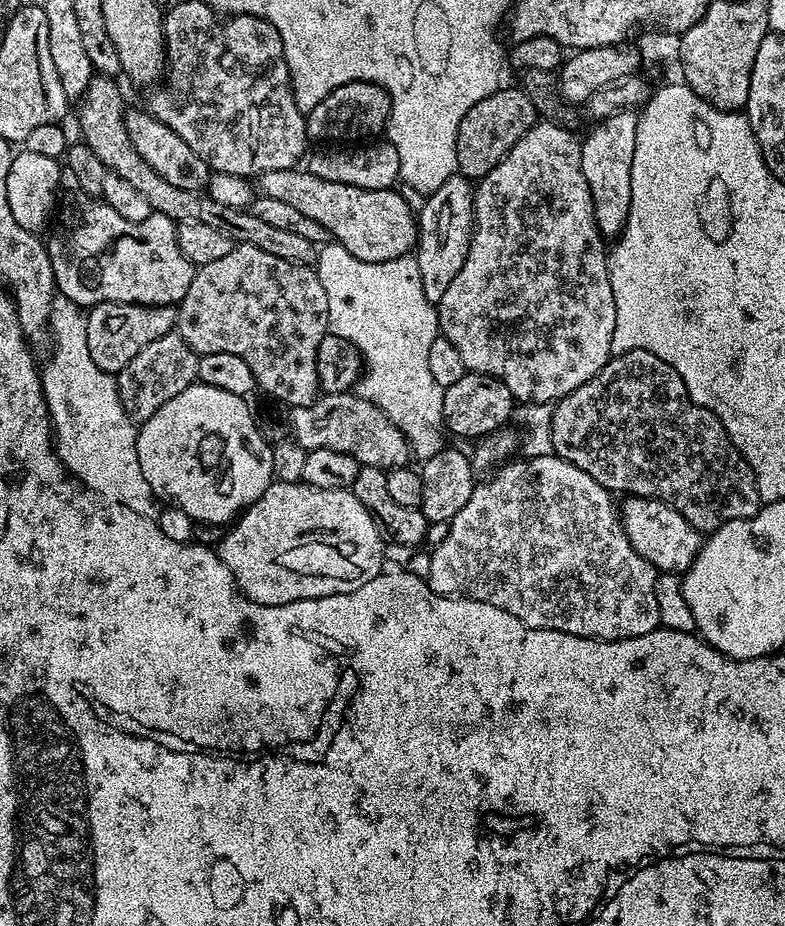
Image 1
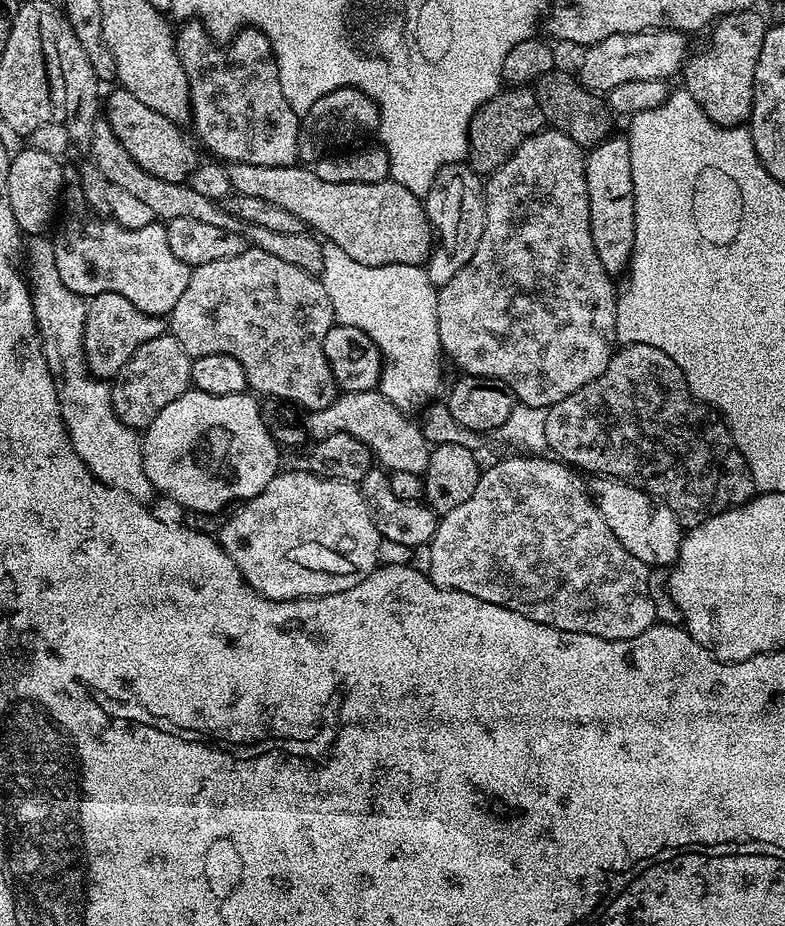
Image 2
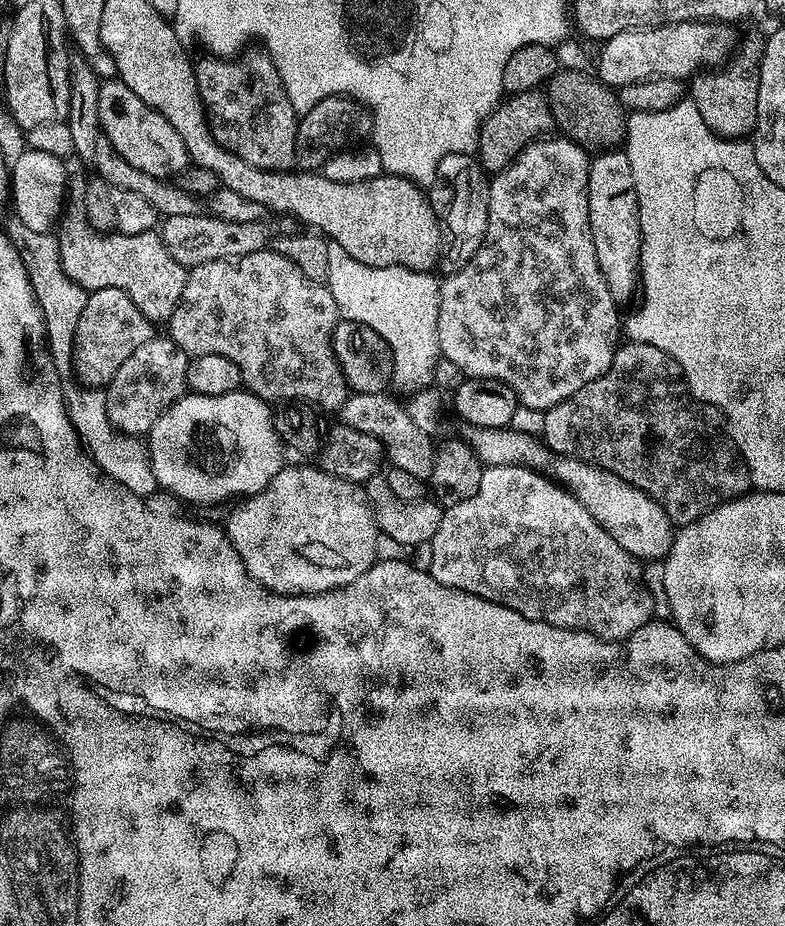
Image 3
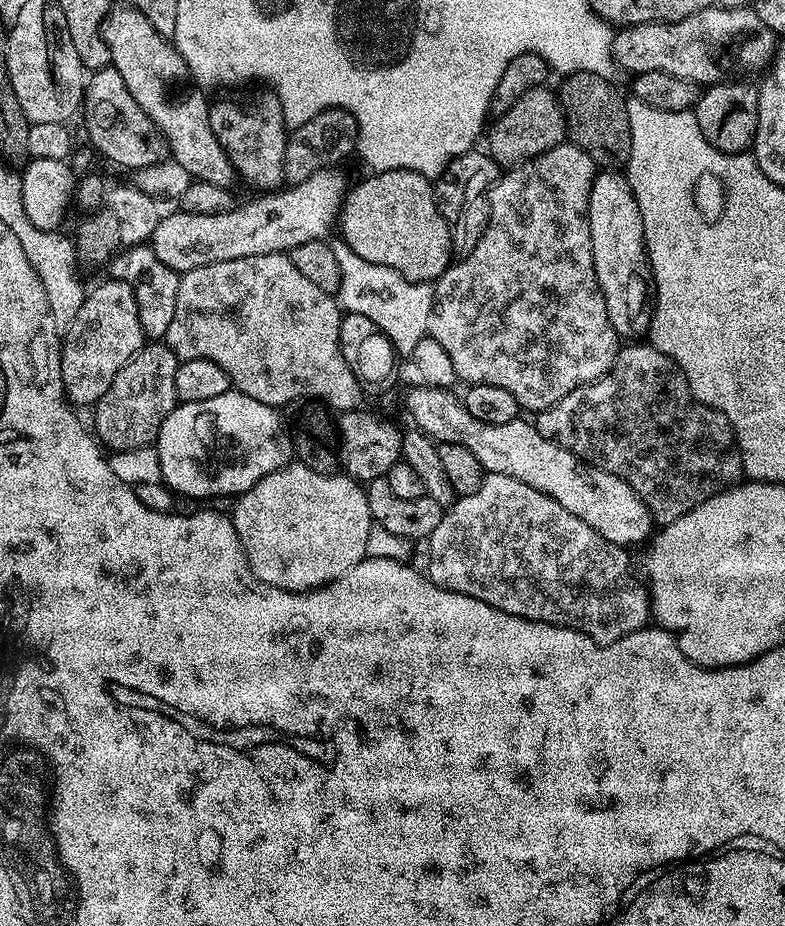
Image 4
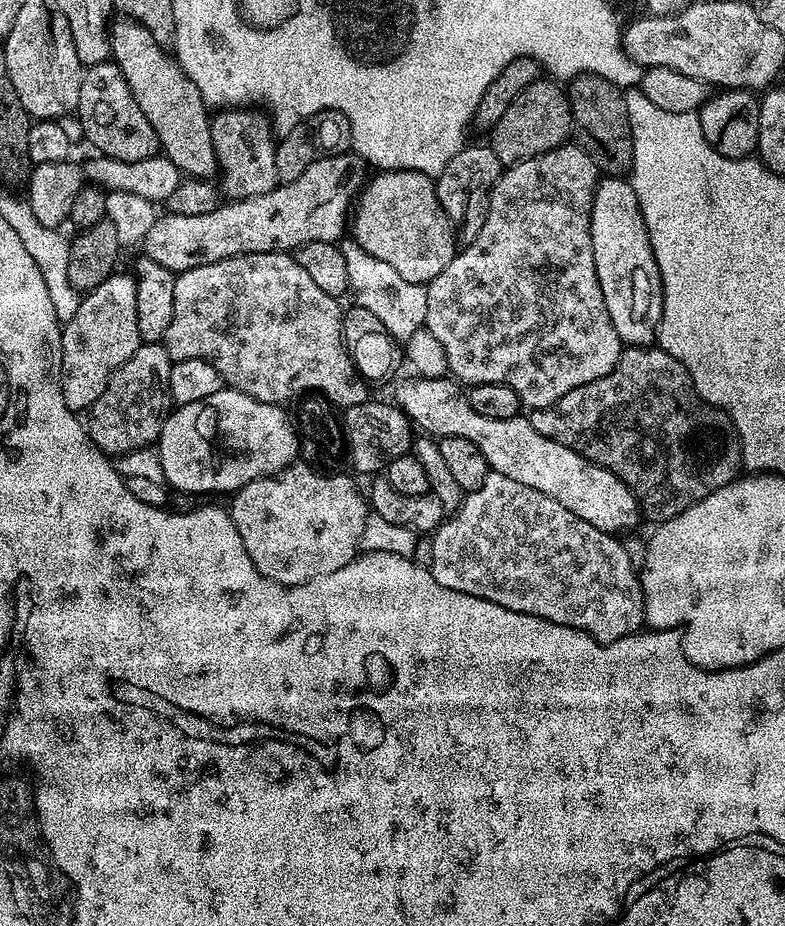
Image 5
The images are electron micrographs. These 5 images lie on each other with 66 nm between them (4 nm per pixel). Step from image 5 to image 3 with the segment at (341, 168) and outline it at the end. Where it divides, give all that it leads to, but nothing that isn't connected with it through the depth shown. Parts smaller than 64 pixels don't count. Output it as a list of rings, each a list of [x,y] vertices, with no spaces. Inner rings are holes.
[[[180,214],[178,217],[163,217],[158,231],[170,258],[191,270],[202,262],[234,260],[251,252],[261,252],[269,243],[268,232],[262,225],[260,220],[222,222],[207,214]]]

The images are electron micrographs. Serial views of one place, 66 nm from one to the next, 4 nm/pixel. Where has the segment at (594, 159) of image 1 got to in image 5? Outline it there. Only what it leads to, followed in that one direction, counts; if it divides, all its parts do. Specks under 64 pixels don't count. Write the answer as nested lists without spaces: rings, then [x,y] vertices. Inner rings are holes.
[[[624,176],[597,179],[590,214],[590,234],[598,286],[602,286],[602,298],[606,302],[610,322],[614,322],[614,330],[618,330],[618,338],[628,346],[651,345],[657,339],[662,318],[662,278],[650,246],[646,218],[642,218],[638,194],[634,194],[631,183]]]

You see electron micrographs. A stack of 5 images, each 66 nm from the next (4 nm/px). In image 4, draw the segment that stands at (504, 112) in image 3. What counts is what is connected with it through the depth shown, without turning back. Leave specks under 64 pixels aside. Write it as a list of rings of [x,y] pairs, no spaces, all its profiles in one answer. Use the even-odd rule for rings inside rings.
[[[541,86],[526,90],[526,94],[522,94],[522,98],[514,102],[514,106],[510,106],[510,110],[499,113],[495,117],[496,121],[491,121],[486,132],[486,151],[501,169],[514,168],[525,160],[533,160],[538,154],[565,143],[564,111],[560,109],[557,93],[550,89],[551,87]]]

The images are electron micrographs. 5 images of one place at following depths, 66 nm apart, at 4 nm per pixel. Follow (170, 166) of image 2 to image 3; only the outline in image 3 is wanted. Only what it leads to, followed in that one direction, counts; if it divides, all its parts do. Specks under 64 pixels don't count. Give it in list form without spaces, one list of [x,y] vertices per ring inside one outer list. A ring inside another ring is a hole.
[[[118,78],[101,83],[97,114],[103,139],[134,169],[159,178],[174,178],[189,167],[190,161],[178,130],[174,130],[158,110],[146,106],[146,102],[142,102],[142,98]]]

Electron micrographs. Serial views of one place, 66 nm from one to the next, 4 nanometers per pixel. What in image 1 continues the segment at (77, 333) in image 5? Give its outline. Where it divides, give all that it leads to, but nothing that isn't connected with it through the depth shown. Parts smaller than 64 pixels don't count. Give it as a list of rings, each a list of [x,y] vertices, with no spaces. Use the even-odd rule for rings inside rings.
[[[102,302],[87,309],[87,313],[86,346],[90,346],[90,358],[94,358],[99,368],[113,374],[122,371],[142,346],[150,346],[154,338],[162,338],[176,326],[176,308],[173,306]]]

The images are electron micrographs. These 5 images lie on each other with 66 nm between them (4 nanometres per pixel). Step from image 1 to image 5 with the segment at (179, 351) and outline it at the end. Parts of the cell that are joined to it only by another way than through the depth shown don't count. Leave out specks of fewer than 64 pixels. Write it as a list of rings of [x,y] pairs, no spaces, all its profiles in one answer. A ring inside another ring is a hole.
[[[141,343],[140,348],[134,350],[134,354],[130,354],[130,358],[126,358],[126,362],[118,366],[118,370],[114,370],[110,382],[106,382],[106,390],[102,390],[98,402],[94,402],[87,413],[88,420],[86,416],[88,437],[103,450],[105,456],[119,458],[139,448],[155,445],[159,441],[164,418],[170,408],[168,387],[173,363],[172,355],[164,349],[163,343]]]

